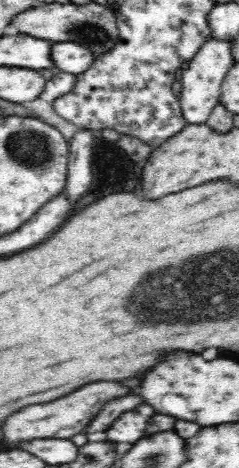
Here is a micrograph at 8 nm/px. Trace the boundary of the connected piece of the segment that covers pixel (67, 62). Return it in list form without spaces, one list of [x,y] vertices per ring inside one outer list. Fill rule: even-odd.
[[[52,42],[51,62],[56,71],[78,75],[84,73],[95,60],[88,49],[78,44]]]

